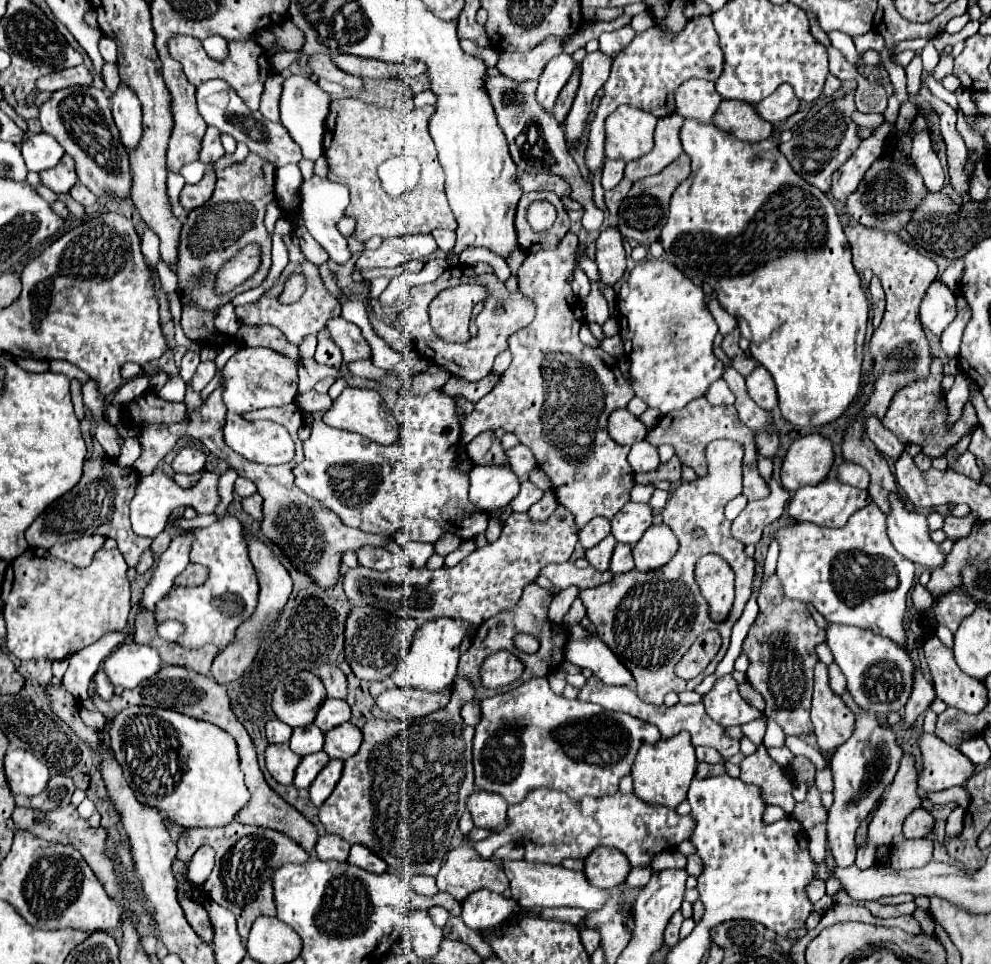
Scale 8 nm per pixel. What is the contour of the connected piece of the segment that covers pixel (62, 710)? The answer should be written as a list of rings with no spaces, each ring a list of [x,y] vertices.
[[[51,685],[47,691],[51,695],[51,709],[53,709],[53,713],[59,719],[63,719],[81,739],[89,741],[93,747],[99,749],[99,739],[97,739],[99,731],[85,727],[85,723],[79,717],[79,705],[77,705],[75,697],[69,691],[65,691],[63,685]]]

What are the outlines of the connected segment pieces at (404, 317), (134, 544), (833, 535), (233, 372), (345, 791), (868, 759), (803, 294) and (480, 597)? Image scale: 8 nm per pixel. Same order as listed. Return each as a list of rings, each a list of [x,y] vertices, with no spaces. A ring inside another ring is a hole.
[[[449,267],[443,275],[439,275],[433,283],[427,283],[427,285],[417,285],[409,291],[409,307],[405,309],[405,313],[401,313],[399,317],[399,325],[402,330],[410,334],[412,342],[417,351],[435,361],[435,365],[447,369],[451,375],[455,377],[461,377],[465,381],[481,381],[487,373],[491,373],[491,367],[493,367],[493,359],[503,351],[507,349],[507,337],[513,335],[515,331],[519,331],[523,325],[529,325],[533,319],[535,319],[535,303],[531,299],[527,299],[519,289],[515,293],[509,293],[505,283],[499,281],[494,274],[477,275],[475,277],[477,283],[481,285],[487,285],[488,296],[484,300],[484,307],[475,319],[475,324],[478,327],[478,333],[475,337],[471,337],[469,341],[463,343],[463,345],[457,345],[457,343],[447,343],[443,341],[441,337],[437,337],[433,331],[431,331],[431,325],[429,325],[429,303],[433,301],[433,297],[437,297],[443,289],[451,287],[451,285],[457,285],[457,283],[467,283],[467,269],[465,267]],[[495,303],[501,303],[503,307],[503,313],[497,315],[495,309],[497,305]]]
[[[95,457],[85,459],[81,481],[63,497],[53,501],[27,529],[29,547],[51,549],[55,543],[67,543],[81,535],[105,535],[113,537],[119,543],[119,551],[123,553],[129,567],[137,567],[141,553],[149,549],[151,539],[139,537],[133,533],[129,523],[129,503],[139,483],[139,473],[133,467],[119,467],[117,461]]]
[[[869,503],[865,509],[857,511],[841,529],[827,529],[813,523],[793,523],[779,529],[777,539],[781,545],[777,577],[781,579],[783,591],[789,599],[811,603],[829,623],[853,625],[893,639],[909,653],[905,637],[905,609],[907,593],[915,577],[915,565],[897,553],[891,545],[887,537],[887,515],[875,503]]]
[[[243,347],[235,353],[223,367],[223,401],[227,413],[235,411],[237,415],[263,407],[281,407],[295,399],[297,395],[297,367],[299,363],[289,359],[283,353],[277,353],[267,347]],[[233,389],[233,391],[227,391]],[[239,389],[239,391],[235,391]]]
[[[467,677],[455,679],[455,693],[445,709],[411,721],[367,721],[363,727],[363,745],[357,755],[345,761],[343,775],[331,797],[319,807],[319,819],[325,829],[339,835],[351,845],[365,845],[393,871],[403,875],[437,875],[451,839],[457,831],[459,817],[465,811],[465,801],[473,791],[471,741],[473,727],[465,725],[459,709],[463,701],[475,699],[475,689]]]
[[[863,711],[855,715],[853,735],[835,751],[831,759],[835,801],[827,815],[827,845],[839,867],[851,867],[855,863],[855,833],[865,817],[873,811],[877,801],[881,801],[885,789],[893,783],[901,757],[903,749],[887,723],[879,721],[875,713]]]
[[[685,119],[681,127],[681,143],[683,143],[683,151],[691,157],[693,169],[691,169],[691,175],[675,189],[671,197],[669,219],[661,231],[661,243],[663,243],[667,259],[687,277],[697,277],[699,281],[709,283],[711,289],[715,289],[721,297],[725,297],[725,299],[719,299],[721,307],[739,321],[741,335],[750,341],[751,357],[763,365],[775,379],[779,409],[781,409],[781,415],[789,423],[797,427],[823,427],[827,423],[837,421],[849,409],[849,405],[853,403],[861,387],[861,363],[863,363],[863,343],[865,343],[865,331],[867,331],[869,302],[863,293],[859,273],[855,271],[851,263],[849,241],[843,233],[843,227],[833,203],[827,199],[823,191],[815,189],[813,185],[807,185],[807,181],[803,181],[797,173],[793,173],[791,165],[787,165],[787,159],[779,153],[777,145],[771,139],[765,139],[759,143],[745,143],[731,137],[731,133],[717,129],[715,125],[703,125],[701,121]]]
[[[559,505],[547,521],[531,521],[527,513],[511,513],[503,523],[503,533],[495,543],[467,555],[459,565],[451,569],[387,569],[375,571],[369,567],[347,569],[341,577],[347,599],[355,605],[369,605],[383,609],[397,617],[411,617],[423,621],[451,617],[463,619],[473,625],[481,625],[495,613],[511,609],[521,599],[523,585],[537,579],[539,569],[549,563],[569,561],[577,543],[577,529],[573,513]]]

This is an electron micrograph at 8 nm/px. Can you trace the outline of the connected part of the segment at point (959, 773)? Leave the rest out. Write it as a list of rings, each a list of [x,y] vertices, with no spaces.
[[[921,733],[919,749],[923,769],[917,783],[923,791],[943,791],[955,785],[965,785],[973,773],[973,763],[957,747],[943,743],[933,733]]]

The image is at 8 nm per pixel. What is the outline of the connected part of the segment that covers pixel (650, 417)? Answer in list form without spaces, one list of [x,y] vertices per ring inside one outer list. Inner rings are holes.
[[[648,408],[640,417],[641,421],[646,425],[648,430],[654,428],[659,419],[661,419],[661,413],[657,409]]]

